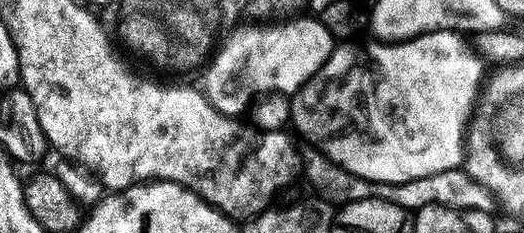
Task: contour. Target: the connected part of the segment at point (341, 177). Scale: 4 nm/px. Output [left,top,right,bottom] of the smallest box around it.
[303,147,495,211]

